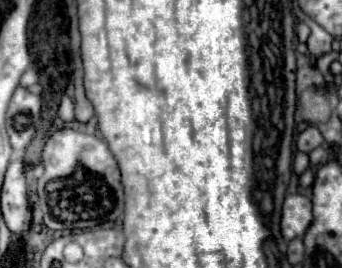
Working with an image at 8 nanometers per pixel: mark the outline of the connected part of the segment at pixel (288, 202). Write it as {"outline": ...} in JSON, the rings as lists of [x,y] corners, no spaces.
{"outline":[[[286,195],[282,205],[282,237],[286,241],[292,241],[294,237],[302,237],[304,231],[312,223],[312,201],[304,195]]]}

